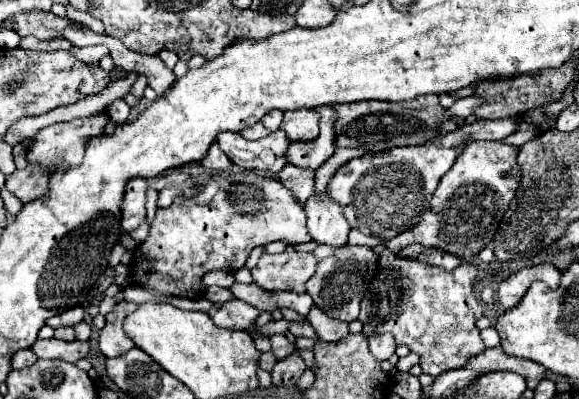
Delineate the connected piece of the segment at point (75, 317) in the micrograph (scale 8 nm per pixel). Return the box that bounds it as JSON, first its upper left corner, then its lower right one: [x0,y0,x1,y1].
[46,307,84,329]

